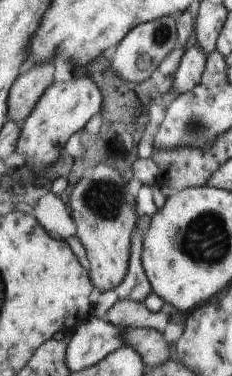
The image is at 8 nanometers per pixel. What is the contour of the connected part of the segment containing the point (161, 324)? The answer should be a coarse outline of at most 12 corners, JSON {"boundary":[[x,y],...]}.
{"boundary":[[123,300],[107,311],[113,325],[155,328],[169,325],[167,308],[151,313],[141,302]]}

